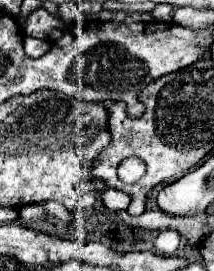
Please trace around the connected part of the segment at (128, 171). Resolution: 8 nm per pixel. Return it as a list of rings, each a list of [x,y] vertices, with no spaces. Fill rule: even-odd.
[[[129,158],[125,164],[119,168],[119,176],[125,182],[135,182],[141,174],[145,172],[145,164],[141,164],[137,158]]]

